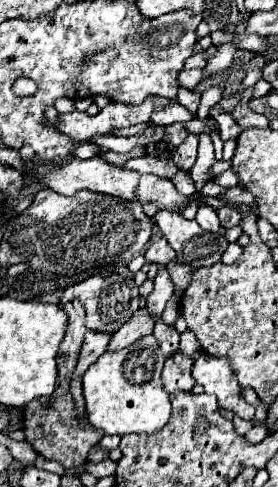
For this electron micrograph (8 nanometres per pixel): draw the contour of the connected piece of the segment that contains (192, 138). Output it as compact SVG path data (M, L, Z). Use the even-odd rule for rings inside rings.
M189 134L182 145L178 145L176 149L176 155L174 155L174 163L180 167L180 169L190 169L196 161L196 151L198 151L198 135Z

